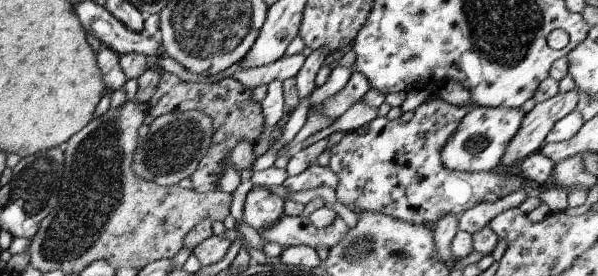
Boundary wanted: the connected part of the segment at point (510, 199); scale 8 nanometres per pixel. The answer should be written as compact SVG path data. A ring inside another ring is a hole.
M524 188L501 197L495 202L480 202L467 209L458 221L458 229L471 235L485 227L494 217L510 208L517 208L526 199Z

